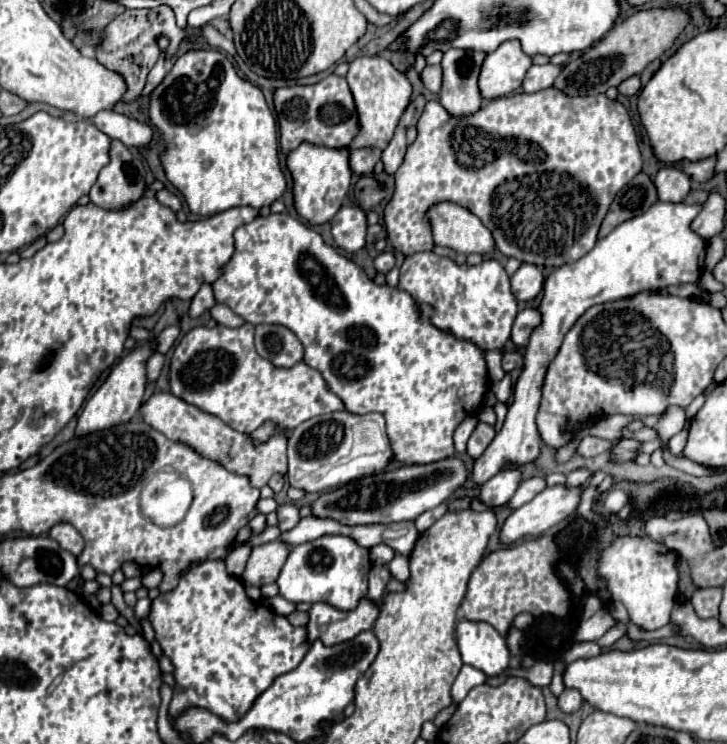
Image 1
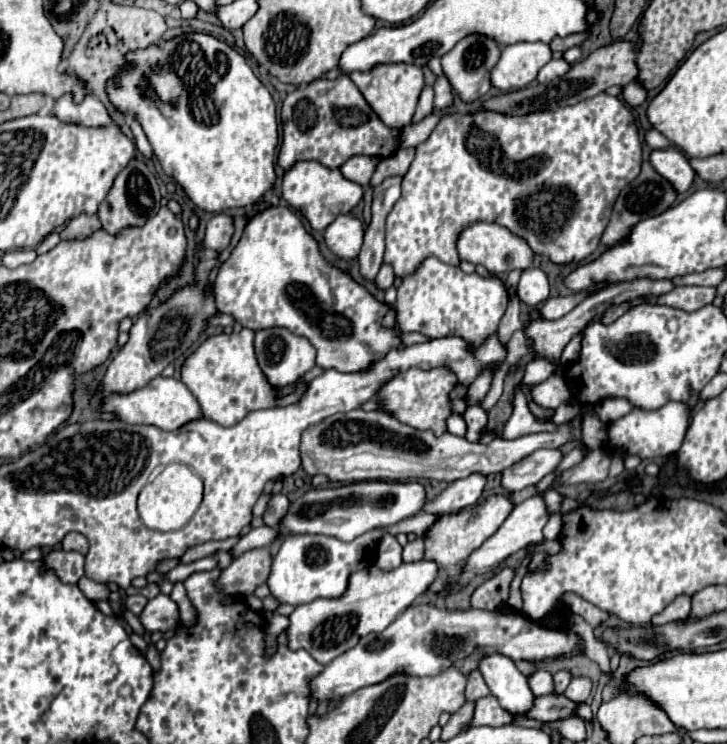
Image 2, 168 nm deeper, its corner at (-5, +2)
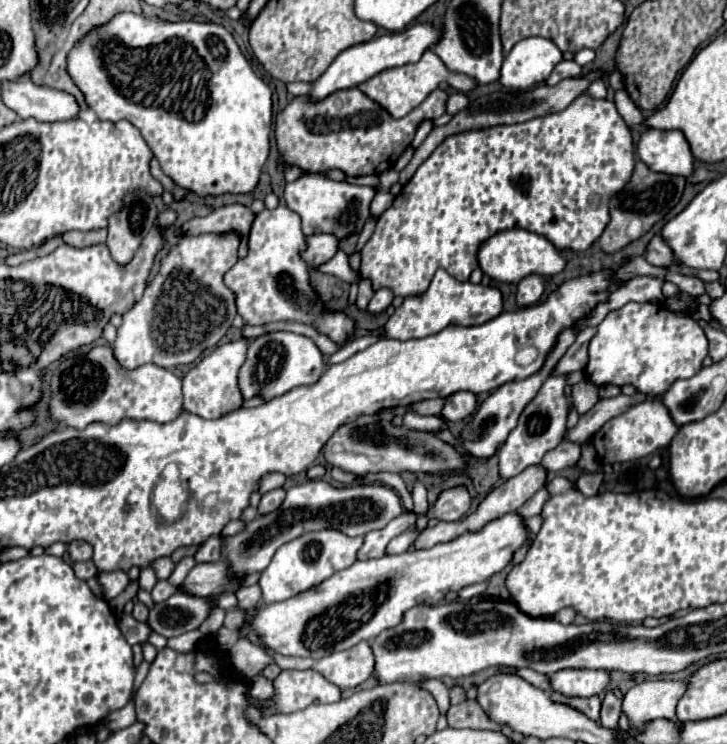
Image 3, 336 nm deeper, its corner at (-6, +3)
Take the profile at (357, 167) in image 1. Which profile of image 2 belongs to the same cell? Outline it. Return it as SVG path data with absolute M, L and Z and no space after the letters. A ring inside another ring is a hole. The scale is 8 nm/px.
M350 157L350 161L346 161L340 167L340 171L346 179L366 187L370 183L370 177L378 163L380 163L380 157Z

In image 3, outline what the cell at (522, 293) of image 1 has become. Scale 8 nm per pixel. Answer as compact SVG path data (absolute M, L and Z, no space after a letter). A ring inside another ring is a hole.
M527 276L517 284L517 294L515 294L515 302L517 306L531 306L535 302L539 302L543 294L543 282L539 276Z

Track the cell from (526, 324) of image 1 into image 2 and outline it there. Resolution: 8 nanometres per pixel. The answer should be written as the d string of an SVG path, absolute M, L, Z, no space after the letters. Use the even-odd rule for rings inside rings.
M636 279L636 281L630 281L630 283L618 283L614 287L606 287L590 297L586 297L578 307L574 307L568 315L556 319L556 321L548 321L542 317L540 309L532 309L530 311L530 321L528 325L524 327L524 335L532 341L530 343L530 349L532 349L532 357L554 357L554 361L558 361L558 367L560 367L560 355L562 355L562 349L570 343L570 339L574 337L574 333L580 333L590 321L594 321L596 317L600 317L610 305L616 305L616 303L622 303L622 301L630 301L630 299L636 299L636 297L658 297L658 295L664 295L668 291L672 291L676 285L672 281L650 281L650 279Z

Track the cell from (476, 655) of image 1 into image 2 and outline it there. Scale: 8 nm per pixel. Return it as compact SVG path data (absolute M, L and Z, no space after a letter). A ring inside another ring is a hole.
M490 653L486 657L480 657L478 659L478 671L484 675L484 681L488 683L490 693L500 701L500 705L506 711L510 711L514 715L520 715L520 713L526 713L530 709L534 695L528 687L528 677L524 677L516 669L516 665L514 665L514 661L510 661L510 657L502 657L502 653Z

